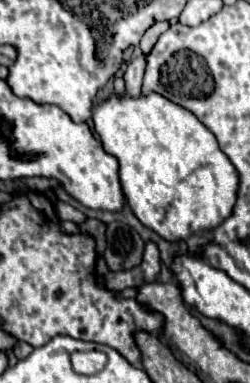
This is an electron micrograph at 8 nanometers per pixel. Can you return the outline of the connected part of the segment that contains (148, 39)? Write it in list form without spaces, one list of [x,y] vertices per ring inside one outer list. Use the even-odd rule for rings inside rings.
[[[159,21],[159,23],[155,23],[155,25],[151,25],[147,31],[145,31],[145,35],[143,35],[143,39],[141,39],[141,51],[147,55],[151,49],[153,49],[153,45],[155,45],[155,41],[157,41],[157,37],[165,31],[169,27],[169,23],[167,21]]]

